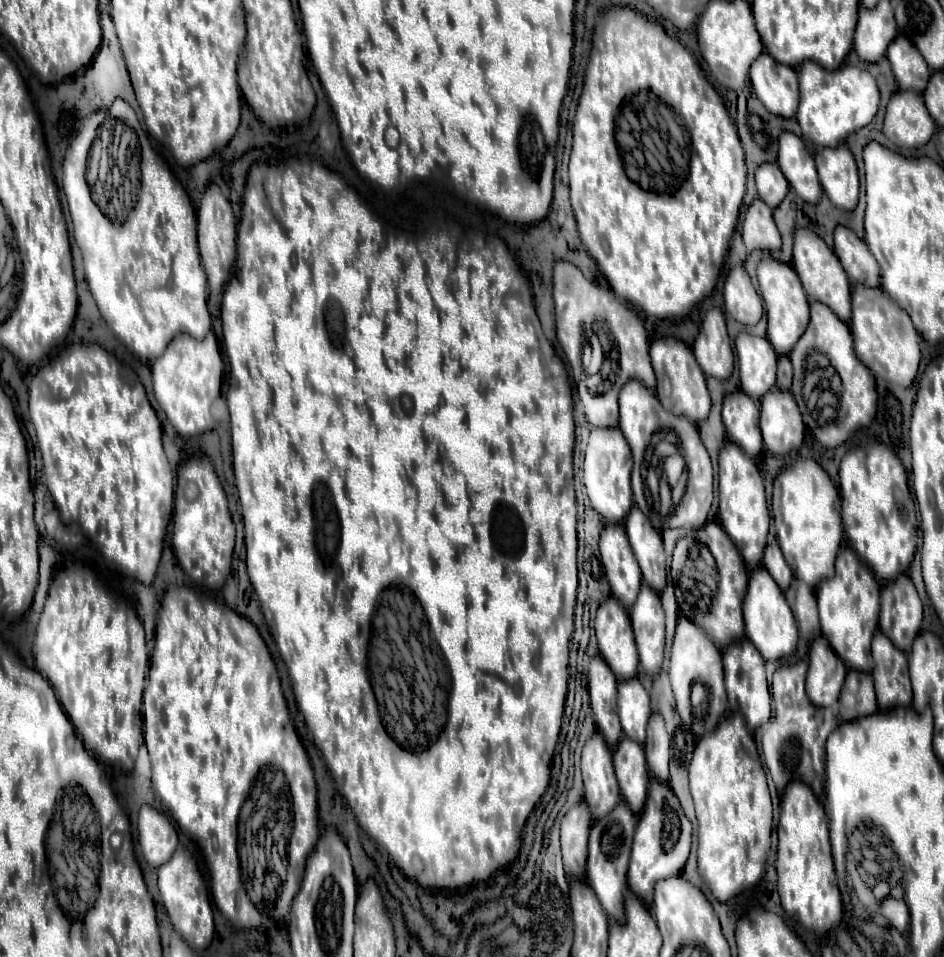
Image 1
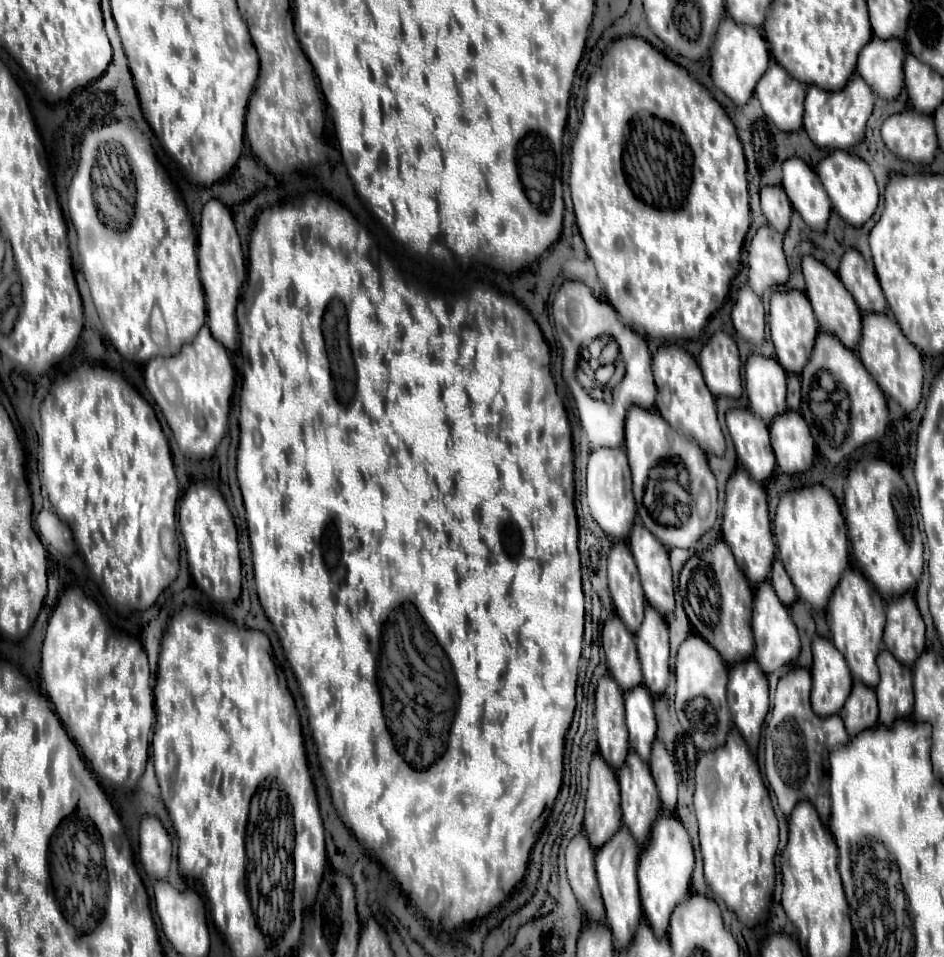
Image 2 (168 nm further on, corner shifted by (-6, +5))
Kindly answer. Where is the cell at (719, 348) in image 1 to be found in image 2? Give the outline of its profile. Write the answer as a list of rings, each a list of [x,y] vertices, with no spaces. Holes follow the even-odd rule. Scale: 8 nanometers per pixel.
[[[717,331],[699,353],[699,367],[703,371],[709,391],[719,397],[741,395],[741,361],[733,337]]]

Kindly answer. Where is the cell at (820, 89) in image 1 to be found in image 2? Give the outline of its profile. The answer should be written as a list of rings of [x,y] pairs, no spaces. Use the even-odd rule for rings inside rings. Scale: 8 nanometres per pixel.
[[[853,73],[847,85],[839,91],[827,91],[815,85],[807,85],[803,125],[817,147],[847,151],[847,149],[853,149],[863,139],[865,123],[873,113],[873,107],[875,107],[873,89],[865,83],[865,79],[859,73]]]

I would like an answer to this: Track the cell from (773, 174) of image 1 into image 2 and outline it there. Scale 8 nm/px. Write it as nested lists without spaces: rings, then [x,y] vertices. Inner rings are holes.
[[[767,185],[761,189],[761,209],[767,221],[779,231],[785,233],[793,213],[791,201],[781,185]]]

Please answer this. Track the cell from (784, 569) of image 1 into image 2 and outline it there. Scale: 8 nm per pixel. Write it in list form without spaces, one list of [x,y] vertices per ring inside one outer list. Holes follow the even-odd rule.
[[[777,559],[773,563],[773,571],[771,571],[771,583],[779,595],[779,599],[783,599],[783,603],[787,603],[787,607],[797,599],[797,591],[795,585],[791,583],[791,577],[787,575],[783,563]]]

